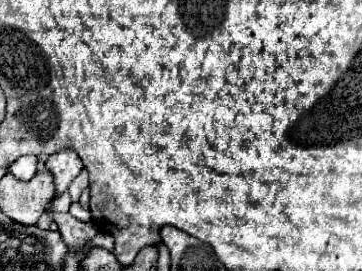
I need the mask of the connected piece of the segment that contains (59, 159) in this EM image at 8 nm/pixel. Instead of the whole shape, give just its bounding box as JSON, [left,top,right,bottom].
[45,150,83,196]

